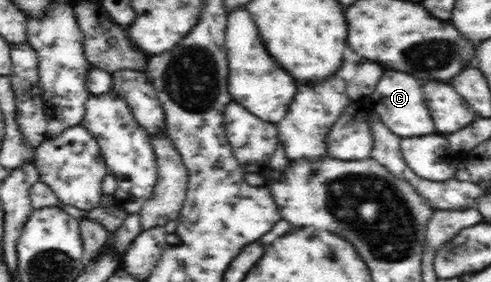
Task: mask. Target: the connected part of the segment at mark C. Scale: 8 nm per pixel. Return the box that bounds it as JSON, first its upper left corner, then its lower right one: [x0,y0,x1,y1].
[372,70,436,136]

